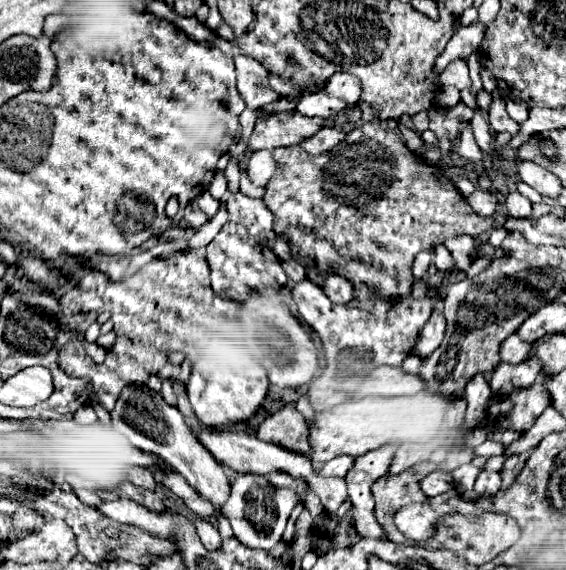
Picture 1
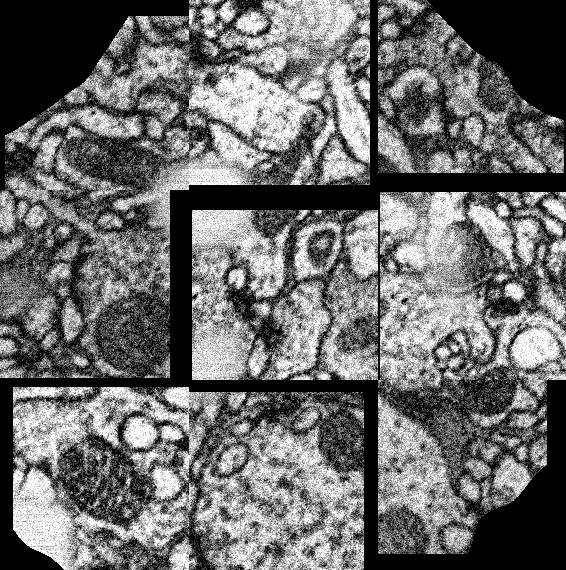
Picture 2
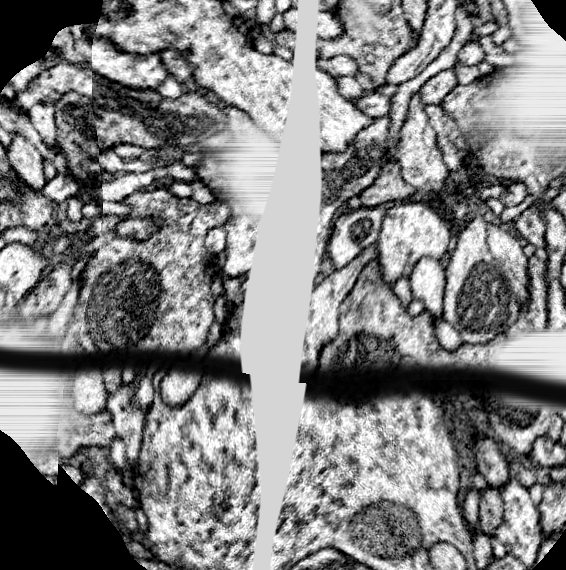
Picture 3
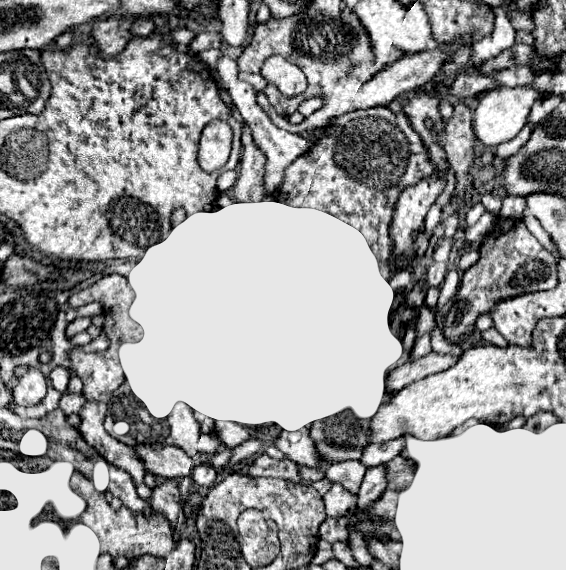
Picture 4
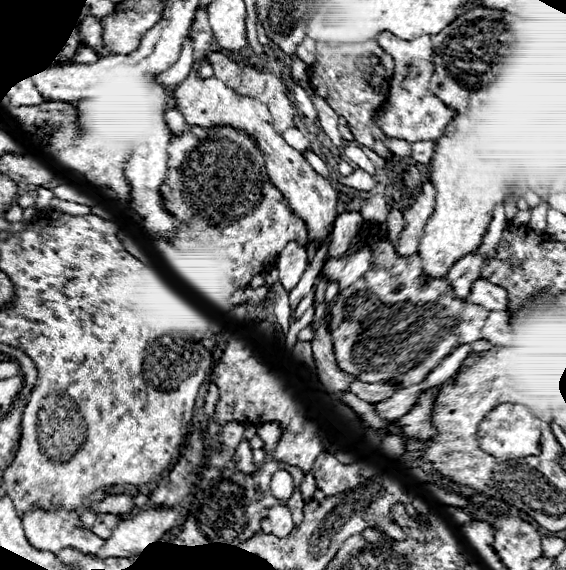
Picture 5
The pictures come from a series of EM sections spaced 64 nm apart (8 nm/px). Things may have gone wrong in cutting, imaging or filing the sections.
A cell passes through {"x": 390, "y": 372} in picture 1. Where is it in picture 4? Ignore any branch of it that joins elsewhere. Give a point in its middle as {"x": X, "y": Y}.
{"x": 409, "y": 373}

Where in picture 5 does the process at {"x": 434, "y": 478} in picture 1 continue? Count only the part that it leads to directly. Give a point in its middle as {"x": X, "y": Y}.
{"x": 538, "y": 221}

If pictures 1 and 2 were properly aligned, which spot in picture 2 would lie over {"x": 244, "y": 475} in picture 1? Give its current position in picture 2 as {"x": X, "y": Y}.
{"x": 410, "y": 141}

